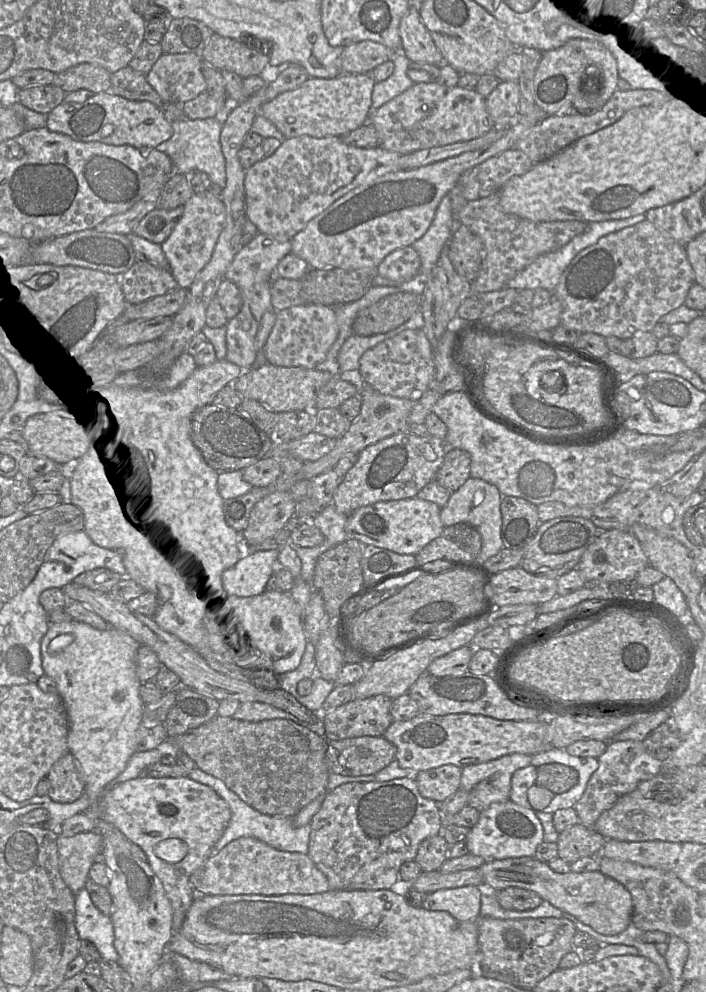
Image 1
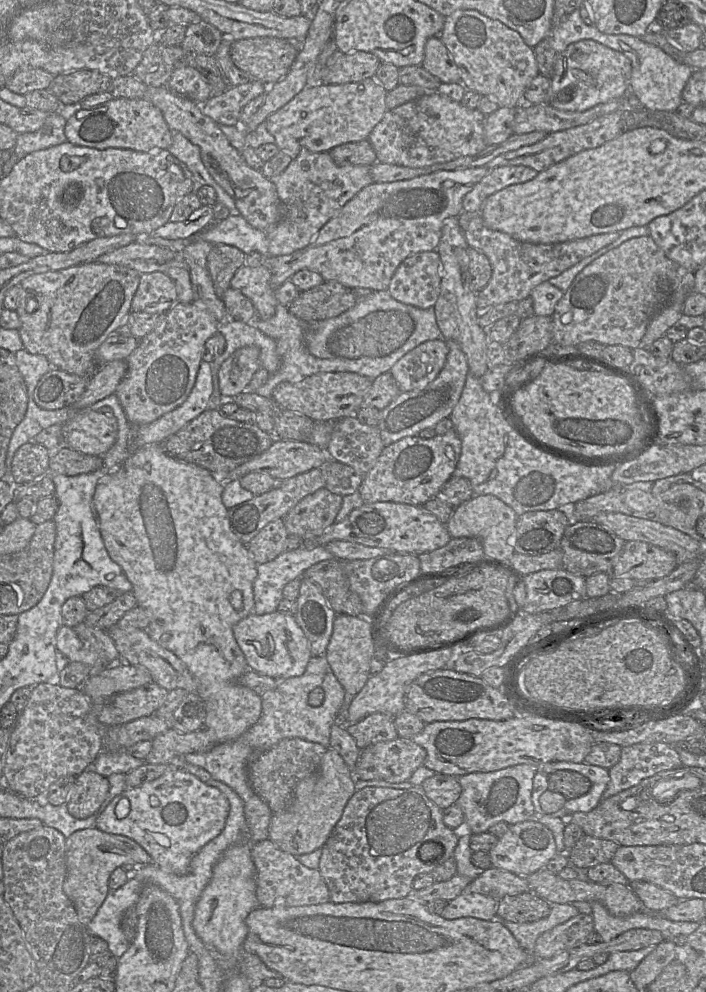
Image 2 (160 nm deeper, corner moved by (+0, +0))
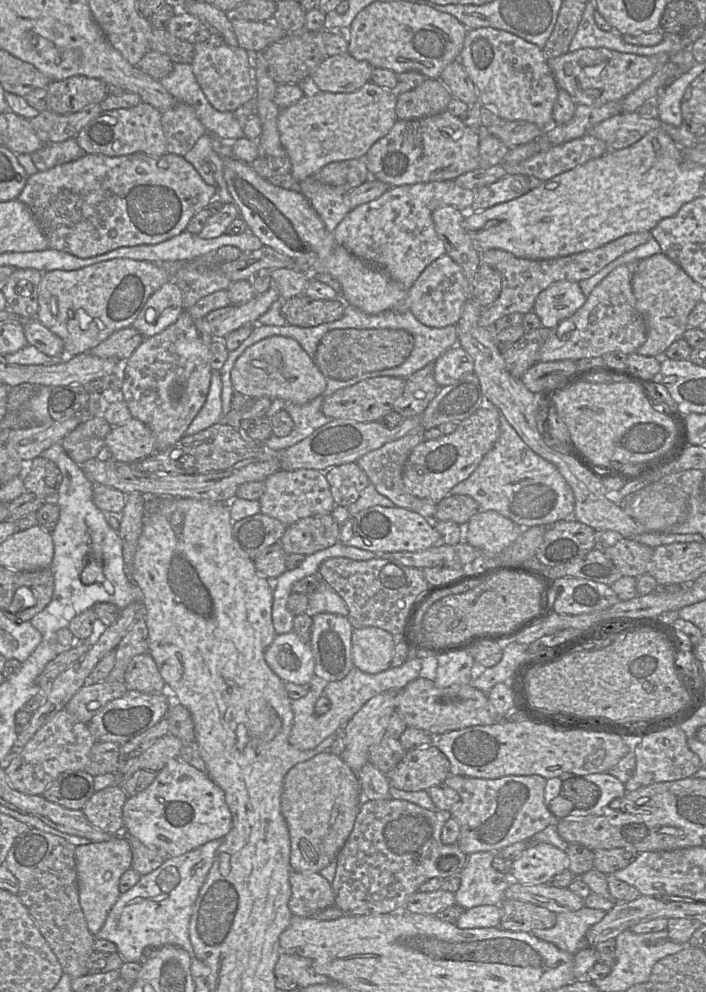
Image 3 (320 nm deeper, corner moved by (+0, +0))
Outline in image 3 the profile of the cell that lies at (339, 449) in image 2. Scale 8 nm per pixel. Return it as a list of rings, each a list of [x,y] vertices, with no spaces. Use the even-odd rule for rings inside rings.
[[[423,433],[405,435],[400,439],[384,444],[379,449],[366,453],[356,463],[367,474],[370,483],[375,486],[376,490],[389,498],[395,506],[414,511],[426,519],[434,519],[437,503],[410,494],[402,479],[403,468],[410,453],[423,440],[425,440]]]

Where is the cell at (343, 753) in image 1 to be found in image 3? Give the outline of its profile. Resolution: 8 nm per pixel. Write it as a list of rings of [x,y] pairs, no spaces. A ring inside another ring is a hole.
[[[435,745],[406,750],[403,759],[386,774],[391,786],[420,791],[443,784],[450,776],[450,762]]]

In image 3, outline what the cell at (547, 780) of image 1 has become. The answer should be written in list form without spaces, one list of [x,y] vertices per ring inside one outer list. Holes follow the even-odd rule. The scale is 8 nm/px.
[[[573,776],[562,782],[561,794],[549,803],[549,810],[557,818],[569,816],[574,808],[585,810],[599,800],[599,787],[581,776]]]

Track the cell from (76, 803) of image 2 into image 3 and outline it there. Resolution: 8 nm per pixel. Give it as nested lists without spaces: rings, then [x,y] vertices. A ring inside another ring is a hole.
[[[106,787],[94,792],[82,811],[94,827],[111,834],[122,833],[123,806],[127,798],[121,787]]]

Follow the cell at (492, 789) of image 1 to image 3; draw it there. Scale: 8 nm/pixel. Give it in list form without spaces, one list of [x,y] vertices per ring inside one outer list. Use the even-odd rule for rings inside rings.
[[[540,775],[504,776],[498,779],[448,776],[444,784],[460,795],[457,806],[449,813],[460,825],[457,845],[462,852],[496,852],[525,841],[558,820],[545,804],[547,779]]]

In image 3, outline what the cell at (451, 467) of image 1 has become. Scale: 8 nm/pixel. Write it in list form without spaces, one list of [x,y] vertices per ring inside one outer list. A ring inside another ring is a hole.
[[[448,494],[436,504],[434,519],[449,520],[458,525],[465,525],[478,512],[479,505],[472,497],[460,494]]]

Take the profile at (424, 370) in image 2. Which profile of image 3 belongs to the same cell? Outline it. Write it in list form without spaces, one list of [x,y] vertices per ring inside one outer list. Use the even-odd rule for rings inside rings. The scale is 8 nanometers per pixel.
[[[459,345],[453,346],[433,362],[434,377],[442,386],[450,385],[463,375],[473,373],[472,357]]]

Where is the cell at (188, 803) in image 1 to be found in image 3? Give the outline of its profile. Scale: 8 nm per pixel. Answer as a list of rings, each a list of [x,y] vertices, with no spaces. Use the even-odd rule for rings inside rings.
[[[176,757],[157,773],[146,789],[127,798],[123,822],[129,835],[171,858],[211,840],[223,839],[231,830],[232,814],[221,787],[209,775]]]

